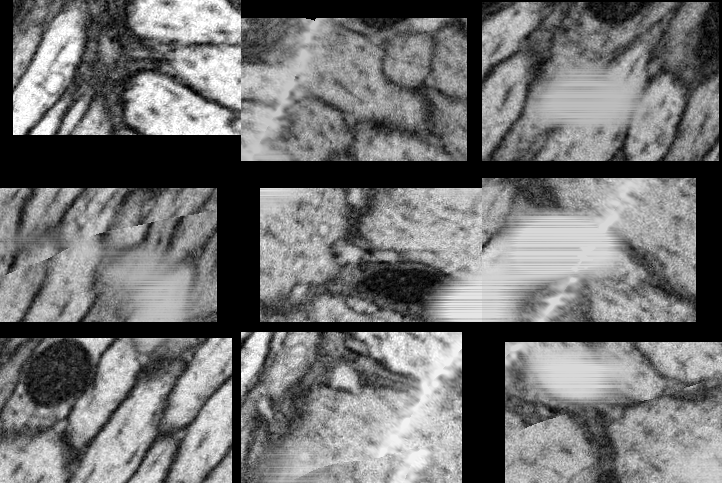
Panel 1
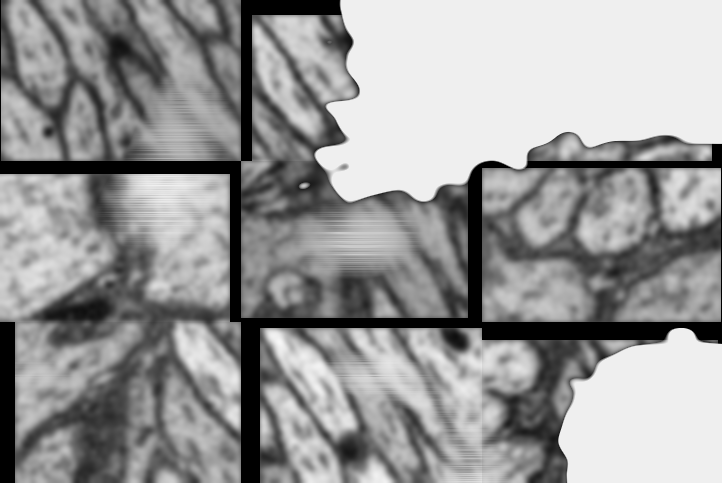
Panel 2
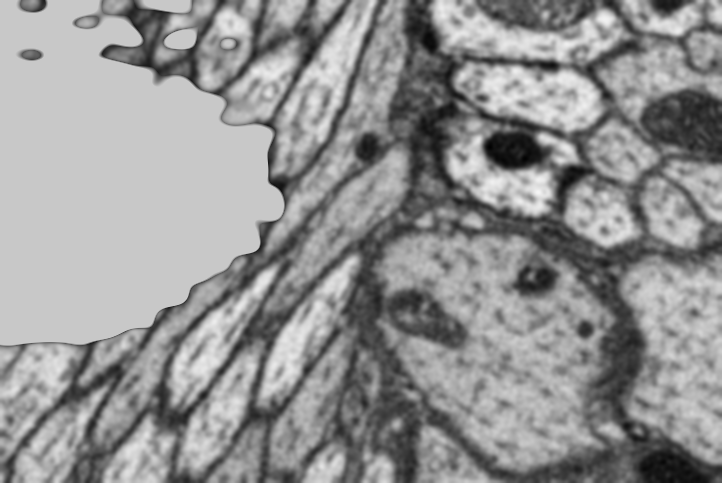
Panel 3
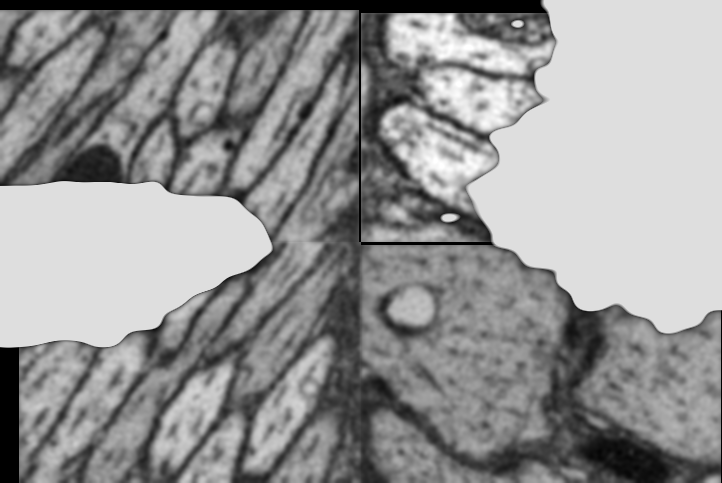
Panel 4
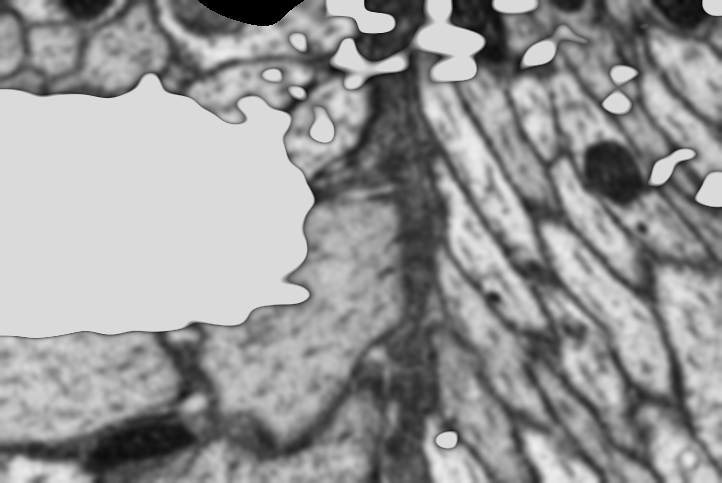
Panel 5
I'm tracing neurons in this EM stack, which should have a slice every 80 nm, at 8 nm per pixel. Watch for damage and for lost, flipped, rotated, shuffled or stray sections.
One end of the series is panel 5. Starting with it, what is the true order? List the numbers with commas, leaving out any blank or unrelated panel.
5, 1, 4, 2, 3

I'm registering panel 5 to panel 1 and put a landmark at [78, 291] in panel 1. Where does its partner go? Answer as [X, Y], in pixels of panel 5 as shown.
[639, 415]

